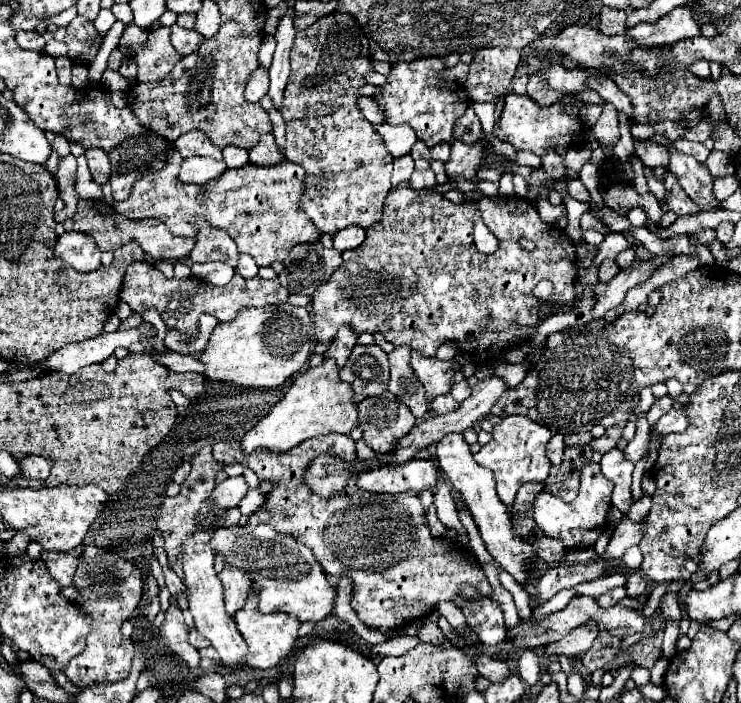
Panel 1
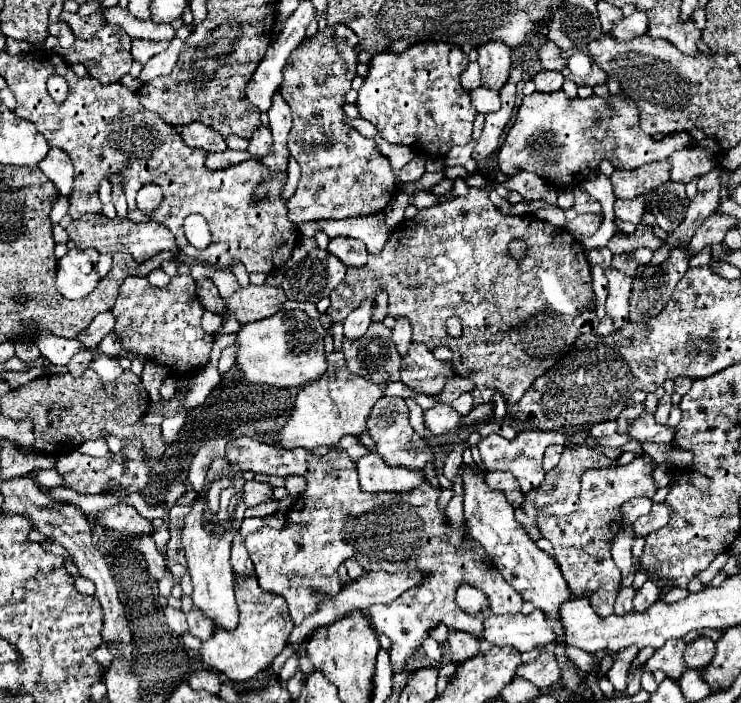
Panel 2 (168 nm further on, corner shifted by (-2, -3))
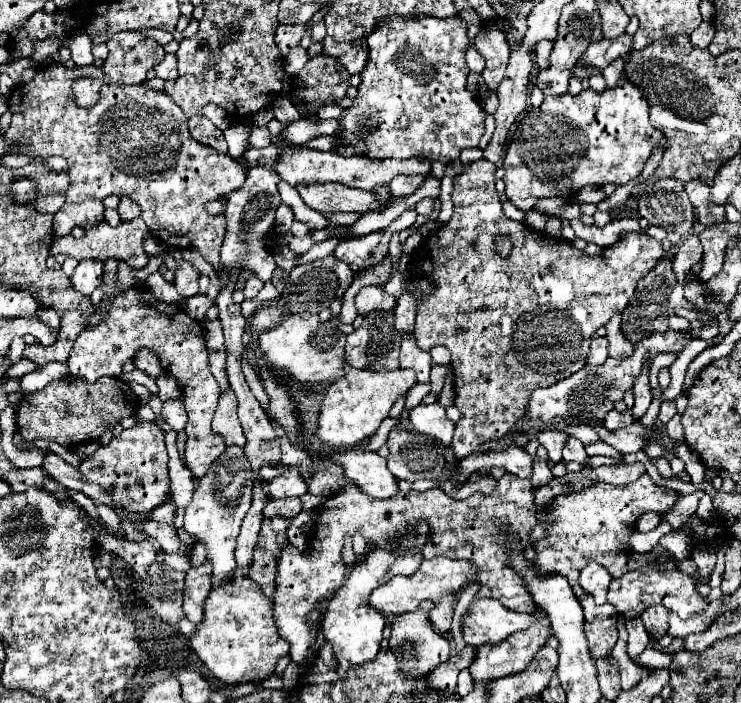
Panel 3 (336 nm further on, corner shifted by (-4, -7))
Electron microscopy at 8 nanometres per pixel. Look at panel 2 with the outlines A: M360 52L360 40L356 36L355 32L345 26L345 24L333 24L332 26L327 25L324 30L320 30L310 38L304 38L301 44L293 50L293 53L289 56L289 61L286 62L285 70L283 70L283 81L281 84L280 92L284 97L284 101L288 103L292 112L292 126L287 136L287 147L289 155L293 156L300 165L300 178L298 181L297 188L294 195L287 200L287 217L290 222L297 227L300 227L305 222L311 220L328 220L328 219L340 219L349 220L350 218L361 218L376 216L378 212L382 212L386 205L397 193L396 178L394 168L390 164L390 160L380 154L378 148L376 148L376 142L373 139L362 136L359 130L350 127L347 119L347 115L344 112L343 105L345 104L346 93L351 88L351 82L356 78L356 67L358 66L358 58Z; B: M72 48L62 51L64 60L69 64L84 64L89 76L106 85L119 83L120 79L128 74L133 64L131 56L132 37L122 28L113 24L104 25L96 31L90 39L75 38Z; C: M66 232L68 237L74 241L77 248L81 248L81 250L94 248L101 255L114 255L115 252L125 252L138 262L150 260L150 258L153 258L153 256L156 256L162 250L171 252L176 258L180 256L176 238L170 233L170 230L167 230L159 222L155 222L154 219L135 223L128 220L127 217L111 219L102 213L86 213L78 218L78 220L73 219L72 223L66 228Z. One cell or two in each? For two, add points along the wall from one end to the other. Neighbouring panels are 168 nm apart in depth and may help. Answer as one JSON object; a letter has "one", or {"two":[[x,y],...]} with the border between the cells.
{"A":"one","B":"one","C":"one"}

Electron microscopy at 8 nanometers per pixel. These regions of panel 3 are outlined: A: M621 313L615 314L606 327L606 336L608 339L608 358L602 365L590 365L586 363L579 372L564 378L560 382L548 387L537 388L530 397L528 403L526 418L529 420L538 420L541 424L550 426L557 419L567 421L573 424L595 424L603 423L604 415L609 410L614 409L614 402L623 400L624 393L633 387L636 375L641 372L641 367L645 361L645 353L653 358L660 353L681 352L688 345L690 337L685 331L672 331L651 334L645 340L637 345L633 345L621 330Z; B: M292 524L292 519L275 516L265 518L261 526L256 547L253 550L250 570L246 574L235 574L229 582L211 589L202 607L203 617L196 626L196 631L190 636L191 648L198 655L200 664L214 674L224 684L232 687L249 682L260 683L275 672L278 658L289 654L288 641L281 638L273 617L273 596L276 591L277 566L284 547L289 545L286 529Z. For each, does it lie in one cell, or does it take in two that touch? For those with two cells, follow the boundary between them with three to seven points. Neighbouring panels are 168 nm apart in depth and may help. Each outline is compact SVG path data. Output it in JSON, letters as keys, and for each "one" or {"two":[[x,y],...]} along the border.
{"A":{"two":[[633,345],[633,353],[630,356],[623,358],[609,357]]},"B":{"two":[[245,574],[259,587],[260,592],[265,597],[272,599]]}}

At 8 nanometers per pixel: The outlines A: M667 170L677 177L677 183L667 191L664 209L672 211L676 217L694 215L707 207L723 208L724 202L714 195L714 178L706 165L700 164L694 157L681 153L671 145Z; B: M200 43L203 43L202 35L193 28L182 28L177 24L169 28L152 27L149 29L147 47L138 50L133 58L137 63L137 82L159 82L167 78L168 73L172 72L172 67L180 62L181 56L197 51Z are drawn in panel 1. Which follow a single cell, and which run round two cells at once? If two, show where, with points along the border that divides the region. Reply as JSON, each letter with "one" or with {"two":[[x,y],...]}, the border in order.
{"A":{"two":[[677,181],[684,192],[701,210]]},"B":{"two":[[169,27],[171,45],[180,56]]}}

